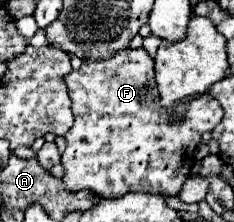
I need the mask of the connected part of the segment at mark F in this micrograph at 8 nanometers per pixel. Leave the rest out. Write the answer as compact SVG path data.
M142 46L124 48L108 60L82 62L82 66L78 70L72 70L64 80L72 98L74 114L74 126L66 134L68 146L62 154L62 180L66 188L74 192L86 188L100 198L118 198L128 192L176 196L190 174L190 168L194 164L194 150L200 144L206 124L202 122L204 114L200 114L200 128L188 128L188 124L194 126L194 122L182 122L180 126L168 124L168 112L164 112L164 108L160 106L158 88L154 82L152 56Z

